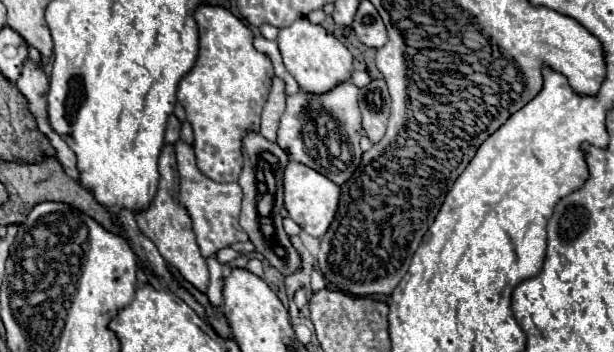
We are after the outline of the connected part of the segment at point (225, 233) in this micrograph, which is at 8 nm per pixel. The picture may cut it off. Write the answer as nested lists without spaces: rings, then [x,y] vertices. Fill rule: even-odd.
[[[178,139],[176,147],[176,161],[178,161],[178,175],[180,175],[180,205],[186,207],[188,215],[192,217],[194,233],[198,239],[198,247],[202,257],[210,257],[224,247],[232,247],[234,243],[248,241],[246,231],[242,231],[238,223],[240,203],[242,203],[242,189],[238,183],[216,183],[200,173],[196,167],[196,155],[192,145]]]

